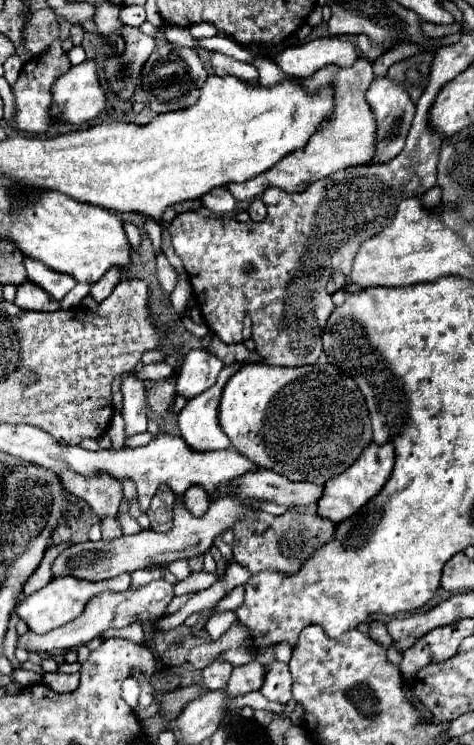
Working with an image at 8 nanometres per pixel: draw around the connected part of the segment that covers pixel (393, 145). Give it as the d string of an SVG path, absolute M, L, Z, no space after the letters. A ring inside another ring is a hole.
M387 76L373 80L373 84L367 90L367 100L369 100L369 106L373 108L373 114L377 116L377 134L379 134L377 136L377 156L373 162L383 164L383 162L393 160L403 150L407 132L415 116L415 104L409 92L401 84L397 84L397 80L391 80Z

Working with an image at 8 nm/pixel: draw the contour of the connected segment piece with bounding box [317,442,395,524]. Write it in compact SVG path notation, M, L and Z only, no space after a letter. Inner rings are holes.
M371 442L365 452L355 460L353 466L349 466L341 476L335 476L333 480L329 480L325 484L325 492L321 496L321 500L317 502L319 506L319 514L333 520L335 524L345 520L347 516L353 516L361 506L365 506L389 480L391 472L393 472L393 460L395 460L395 448L393 444L377 444Z

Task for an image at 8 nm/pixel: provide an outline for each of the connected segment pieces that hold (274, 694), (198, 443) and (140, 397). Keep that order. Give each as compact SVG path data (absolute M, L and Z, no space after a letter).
M265 648L261 650L261 654L257 656L257 660L261 664L269 666L269 674L265 678L265 684L261 688L263 696L279 702L279 704L287 704L293 696L291 696L291 686L293 686L293 678L289 672L289 666L283 662L273 660L273 648Z
M243 364L225 366L219 374L219 380L213 388L205 390L201 396L187 402L187 406L179 414L179 430L181 438L187 442L189 448L195 452L213 452L213 450L227 450L231 446L225 432L221 432L217 420L219 398L225 382L233 372L237 372Z
M129 372L123 376L121 392L123 392L123 420L125 434L133 436L146 432L148 417L146 415L146 387L144 381L137 378L137 372Z

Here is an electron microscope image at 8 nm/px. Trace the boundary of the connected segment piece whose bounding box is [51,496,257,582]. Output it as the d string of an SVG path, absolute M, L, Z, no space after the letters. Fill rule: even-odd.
M177 496L175 508L173 508L173 528L169 532L143 530L141 534L121 536L111 542L99 540L99 542L75 544L75 546L63 550L55 558L55 562L51 566L51 578L77 576L77 578L89 580L89 582L103 582L103 580L111 580L123 572L133 572L139 568L149 568L149 566L157 566L157 564L203 556L211 548L215 536L219 536L227 528L233 528L233 524L237 524L237 520L245 520L245 516L253 516L253 512L257 512L257 510L235 504L235 498L219 498L211 504L211 508L205 516L195 518L189 514L185 504L181 502L181 496Z

